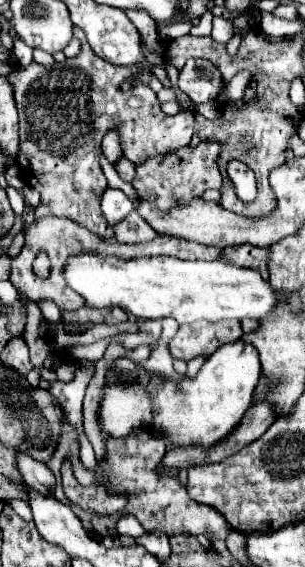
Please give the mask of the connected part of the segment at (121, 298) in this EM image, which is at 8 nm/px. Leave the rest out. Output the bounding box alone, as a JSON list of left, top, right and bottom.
[63,251,275,325]

